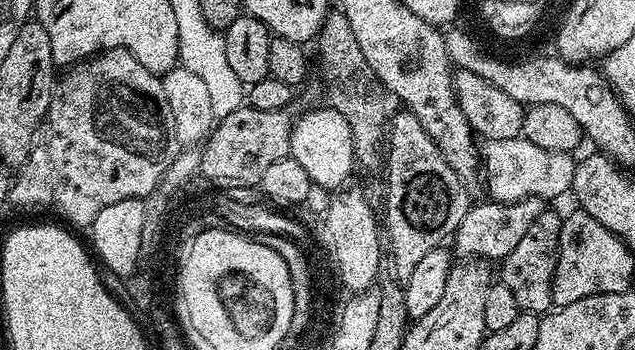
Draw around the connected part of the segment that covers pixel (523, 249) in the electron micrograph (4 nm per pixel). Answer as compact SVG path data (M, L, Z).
M545 208L540 216L529 225L528 232L518 241L516 248L500 262L502 274L500 280L511 291L516 299L519 311L543 315L552 306L552 280L556 272L556 260L560 248L560 228L563 215L552 208Z

